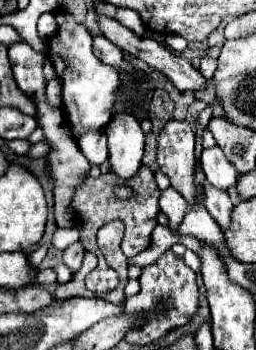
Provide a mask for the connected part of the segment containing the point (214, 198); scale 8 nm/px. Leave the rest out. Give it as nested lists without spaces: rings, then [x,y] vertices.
[[[208,182],[204,186],[204,190],[206,190],[206,210],[218,222],[218,226],[222,230],[226,230],[230,226],[230,220],[232,220],[232,202],[230,202],[228,194],[212,188]]]

